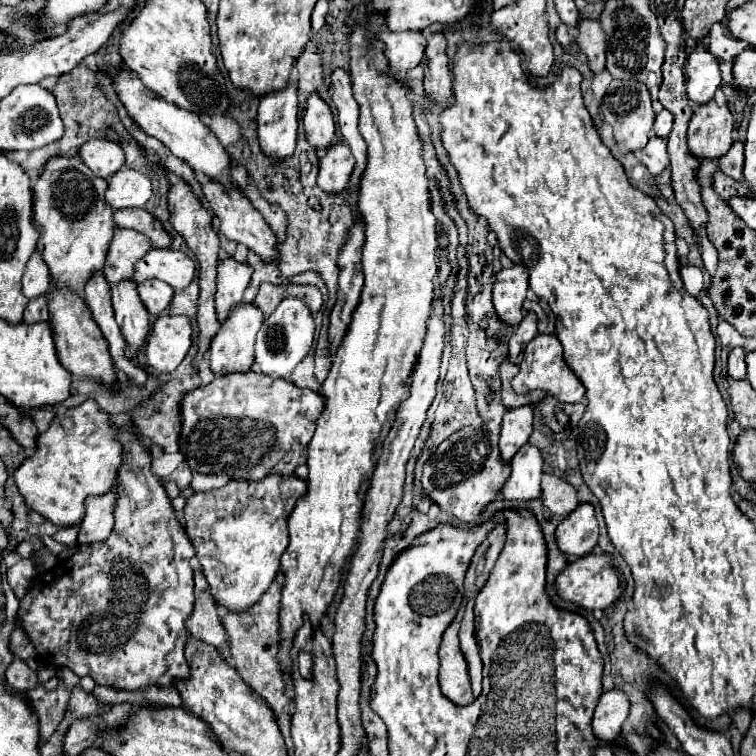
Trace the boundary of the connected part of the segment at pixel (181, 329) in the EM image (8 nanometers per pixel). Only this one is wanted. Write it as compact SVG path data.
M161 315L147 337L147 365L159 373L179 367L191 347L191 319L185 315Z

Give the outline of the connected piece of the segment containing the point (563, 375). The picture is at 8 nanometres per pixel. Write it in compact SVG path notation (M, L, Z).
M537 335L523 355L523 361L519 365L519 373L513 379L513 389L519 395L525 395L529 391L541 389L551 397L557 397L563 403L579 403L585 397L583 383L575 377L575 373L565 365L563 359L563 345L555 335Z

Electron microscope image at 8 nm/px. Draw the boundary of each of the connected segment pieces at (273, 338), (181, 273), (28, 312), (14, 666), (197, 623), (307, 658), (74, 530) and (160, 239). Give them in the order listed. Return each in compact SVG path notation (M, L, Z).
M285 299L281 305L263 321L259 333L257 333L257 345L255 345L255 363L259 365L261 373L269 377L283 377L287 379L289 373L295 369L295 365L311 351L315 337L315 321L311 311L301 299Z
M151 249L135 269L135 283L161 279L175 291L185 289L195 277L195 261L175 249Z
M41 295L37 299L31 299L27 303L27 309L25 309L25 323L33 325L37 321L49 321L49 311L47 311L47 297Z
M15 657L11 661L11 665L5 671L5 677L7 677L7 683L17 691L29 691L29 689L33 689L37 685L35 671L31 671L29 665L19 657Z
M195 571L195 605L193 605L191 617L187 619L187 627L191 629L191 635L195 639L211 643L217 649L227 645L227 633L221 627L221 621L217 617L215 605L209 593L209 583L205 581L203 571Z
M299 651L299 673L301 677L305 679L313 679L313 657L311 653L305 653L305 651Z
M79 524L73 525L73 527L65 527L65 529L57 531L57 533L53 535L53 539L59 541L59 543L63 543L63 545L71 545L71 543L77 541L77 533L79 533L79 529Z
M119 209L113 215L115 215L113 217L115 225L119 229L133 229L137 233L145 233L151 239L153 247L169 247L171 245L171 237L167 235L167 231L145 209Z

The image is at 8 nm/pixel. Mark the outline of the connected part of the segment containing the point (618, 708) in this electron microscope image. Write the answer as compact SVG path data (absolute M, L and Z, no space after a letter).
M619 689L605 691L599 699L599 705L593 715L593 733L601 741L615 741L621 733L621 725L629 715L629 701L627 695Z

